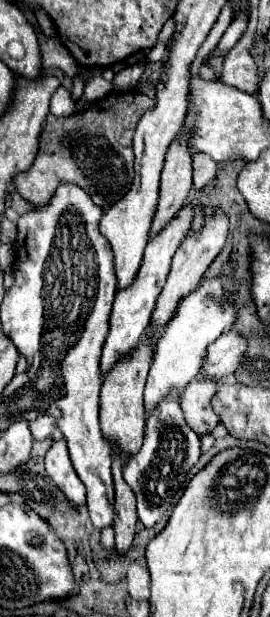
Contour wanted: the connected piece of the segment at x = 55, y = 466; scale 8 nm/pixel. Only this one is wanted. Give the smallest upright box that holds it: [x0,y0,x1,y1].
[46,440,86,510]

